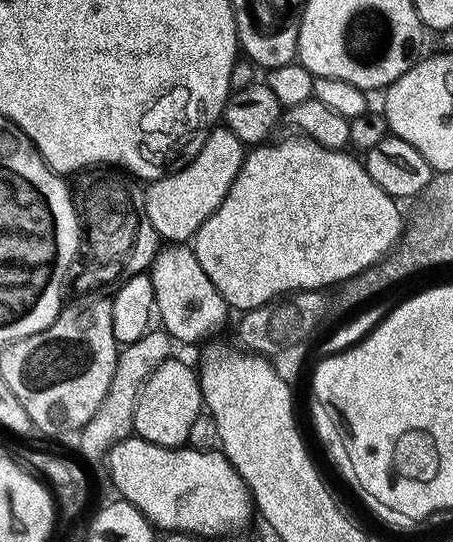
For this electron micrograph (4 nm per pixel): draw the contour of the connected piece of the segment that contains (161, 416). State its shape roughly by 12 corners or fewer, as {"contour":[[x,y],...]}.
{"contour":[[169,357],[151,373],[134,434],[180,448],[203,408],[196,370]]}

